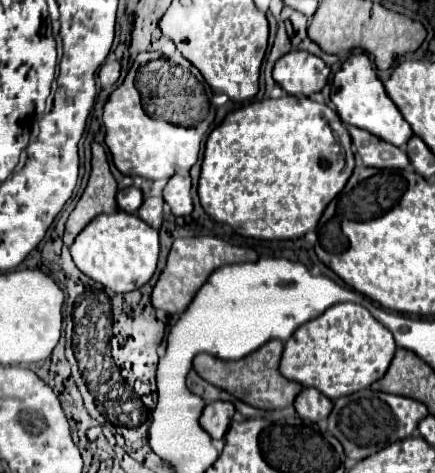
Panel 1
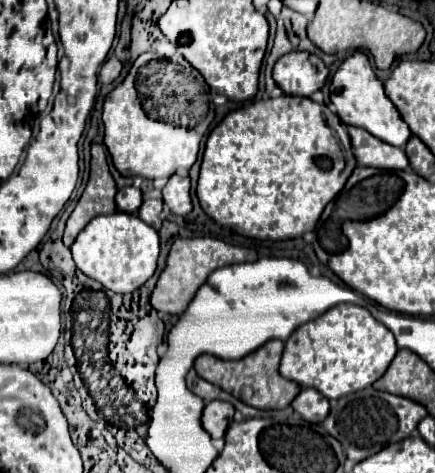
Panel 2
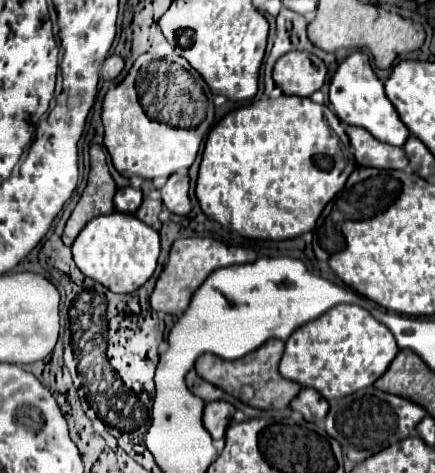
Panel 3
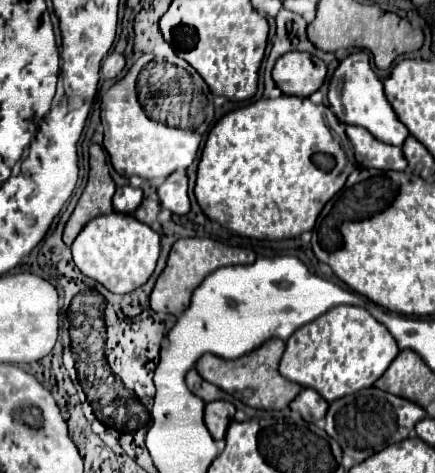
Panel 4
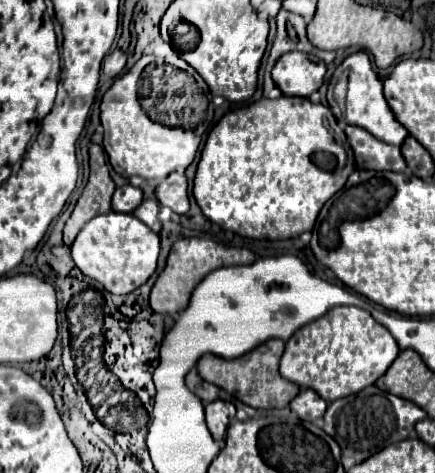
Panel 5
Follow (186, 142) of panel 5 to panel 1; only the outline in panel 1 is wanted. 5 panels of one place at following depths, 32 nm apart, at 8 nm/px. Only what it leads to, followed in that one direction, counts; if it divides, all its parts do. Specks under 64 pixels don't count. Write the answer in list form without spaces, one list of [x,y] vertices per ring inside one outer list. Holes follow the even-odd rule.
[[[130,70],[124,82],[108,96],[102,120],[106,126],[104,142],[112,154],[112,160],[116,160],[116,168],[124,176],[142,176],[150,180],[158,178],[168,180],[168,176],[174,174],[189,174],[198,160],[202,136],[214,122],[212,116],[208,116],[208,120],[202,120],[200,124],[186,128],[186,126],[174,126],[166,120],[150,118],[140,104],[140,94],[136,90],[136,70]]]

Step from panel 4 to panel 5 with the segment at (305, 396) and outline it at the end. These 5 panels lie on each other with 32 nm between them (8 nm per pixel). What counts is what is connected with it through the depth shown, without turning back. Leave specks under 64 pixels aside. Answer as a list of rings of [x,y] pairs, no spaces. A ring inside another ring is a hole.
[[[300,390],[300,394],[290,402],[292,412],[296,412],[303,422],[316,422],[326,412],[326,402],[314,390]]]

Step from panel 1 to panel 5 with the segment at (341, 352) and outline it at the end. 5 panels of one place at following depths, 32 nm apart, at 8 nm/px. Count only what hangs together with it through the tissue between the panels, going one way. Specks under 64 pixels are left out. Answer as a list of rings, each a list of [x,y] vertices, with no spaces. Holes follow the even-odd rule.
[[[336,306],[320,320],[300,328],[286,342],[280,374],[300,388],[316,390],[326,402],[334,402],[374,384],[388,370],[398,352],[400,348],[392,334],[366,310],[356,306]]]

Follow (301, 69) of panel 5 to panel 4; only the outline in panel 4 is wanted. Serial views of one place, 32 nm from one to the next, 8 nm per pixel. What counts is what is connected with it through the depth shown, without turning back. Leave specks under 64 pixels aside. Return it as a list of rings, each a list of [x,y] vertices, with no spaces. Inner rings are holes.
[[[288,52],[276,62],[272,78],[284,94],[308,98],[324,84],[326,64],[308,52]]]

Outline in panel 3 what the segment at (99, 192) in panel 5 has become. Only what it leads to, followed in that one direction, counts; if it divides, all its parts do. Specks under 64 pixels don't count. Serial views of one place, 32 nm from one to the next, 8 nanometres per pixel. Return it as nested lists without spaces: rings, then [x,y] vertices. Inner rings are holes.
[[[100,144],[90,146],[90,174],[88,184],[64,228],[64,244],[72,246],[78,232],[96,216],[100,214],[112,214],[114,212],[114,192],[116,184],[110,176],[106,152]]]

